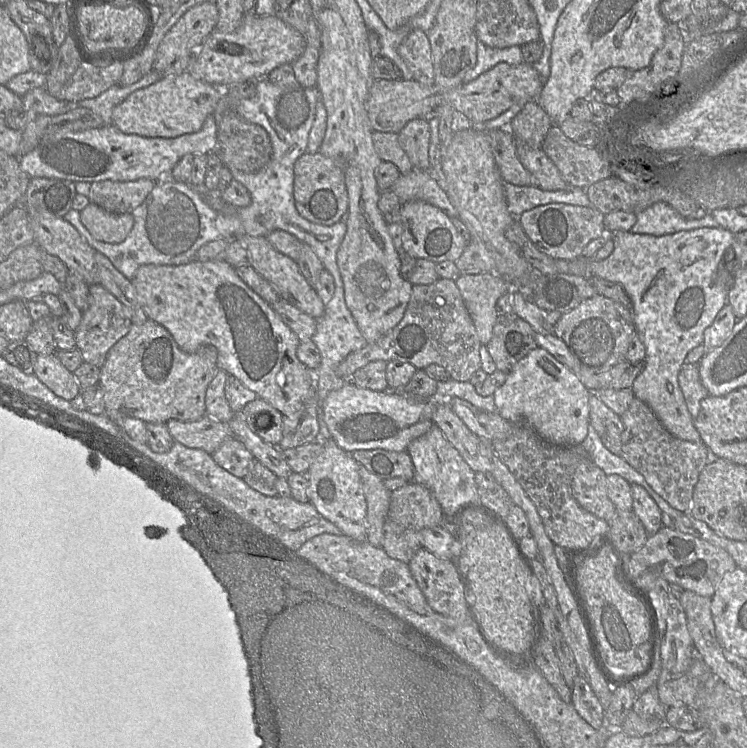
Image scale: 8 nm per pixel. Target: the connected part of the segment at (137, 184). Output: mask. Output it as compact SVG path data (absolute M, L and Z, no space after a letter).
M148 178L96 181L91 183L89 200L111 213L131 213L143 203L156 184L157 181Z

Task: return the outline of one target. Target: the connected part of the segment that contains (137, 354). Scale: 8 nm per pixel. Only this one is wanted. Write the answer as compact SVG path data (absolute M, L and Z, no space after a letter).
M153 320L132 324L129 332L110 349L101 367L99 383L103 388L105 413L113 421L125 417L163 424L170 419L197 421L206 416L205 396L218 369L217 357L217 349L212 345L204 345L194 353L182 351L170 332Z

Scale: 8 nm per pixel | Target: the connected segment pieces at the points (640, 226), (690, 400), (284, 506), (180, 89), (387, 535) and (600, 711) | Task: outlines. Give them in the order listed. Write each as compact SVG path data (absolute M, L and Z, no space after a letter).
M657 202L637 214L637 221L631 228L635 234L662 236L700 227L720 227L710 212L702 218L687 219L665 202Z
M703 344L692 349L687 354L678 375L679 386L693 420L700 412L702 399L709 395L708 390L701 382L698 364L707 351Z
M122 430L121 436L141 453L166 468L200 492L223 504L238 517L264 534L278 540L291 551L297 551L309 539L323 534L343 535L340 529L322 517L311 502L301 503L291 497L266 496L251 488L242 478L236 477L219 466L212 455L202 449L188 448L175 441L166 453L153 452L148 444L141 444Z
M189 71L162 77L154 84L130 94L112 111L112 122L125 134L175 138L198 132L206 118L215 113L223 89L196 78Z
M408 482L391 492L389 509L383 525L381 548L389 557L408 564L413 555L422 547L419 532L424 528L439 526L442 516L442 508L433 493L421 484Z
M580 675L572 687L572 704L577 713L594 729L605 725L604 709L590 684Z

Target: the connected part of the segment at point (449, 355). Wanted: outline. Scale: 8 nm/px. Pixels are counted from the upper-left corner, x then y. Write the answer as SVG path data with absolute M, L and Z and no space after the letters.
M439 278L428 285L413 285L411 297L400 322L381 336L377 341L366 345L359 351L350 353L337 367L336 375L349 379L360 368L373 361L400 360L424 370L430 364L437 364L446 369L455 381L469 381L471 376L481 368L479 340L473 321L467 311L462 295L454 280Z

